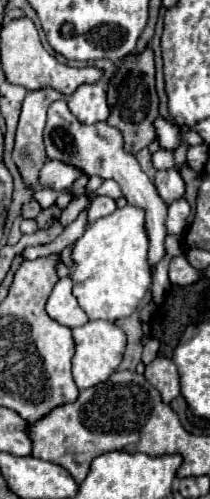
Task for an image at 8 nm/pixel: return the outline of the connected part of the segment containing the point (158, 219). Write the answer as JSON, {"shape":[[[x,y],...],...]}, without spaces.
{"shape":[[[64,99],[54,101],[48,107],[48,121],[44,129],[44,143],[46,143],[46,153],[48,159],[58,159],[62,163],[70,163],[78,167],[86,175],[98,175],[102,179],[114,179],[124,197],[128,199],[130,205],[140,207],[146,211],[146,233],[150,239],[150,249],[148,249],[148,263],[156,265],[164,257],[164,237],[166,237],[166,209],[168,205],[162,203],[162,197],[158,195],[156,187],[148,179],[148,175],[140,169],[138,161],[134,155],[124,151],[124,139],[122,133],[116,127],[110,127],[108,123],[94,123],[94,125],[84,125],[80,123],[68,109]]]}

